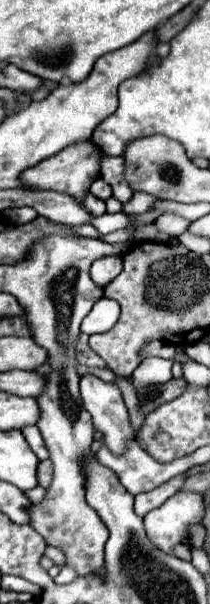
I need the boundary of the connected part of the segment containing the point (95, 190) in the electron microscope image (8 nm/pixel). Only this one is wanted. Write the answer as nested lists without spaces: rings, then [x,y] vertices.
[[[97,178],[97,180],[91,184],[91,194],[97,196],[99,200],[107,200],[107,198],[111,198],[111,186],[109,186],[105,180]]]

